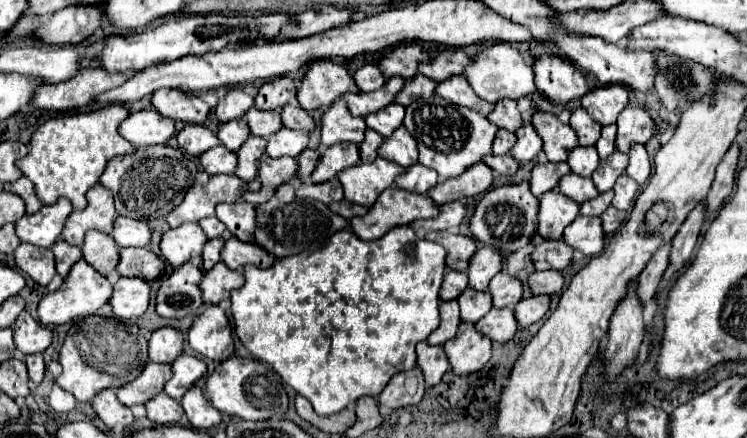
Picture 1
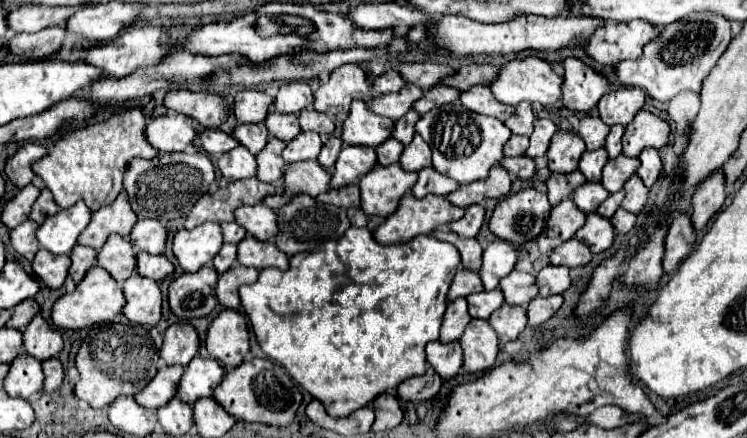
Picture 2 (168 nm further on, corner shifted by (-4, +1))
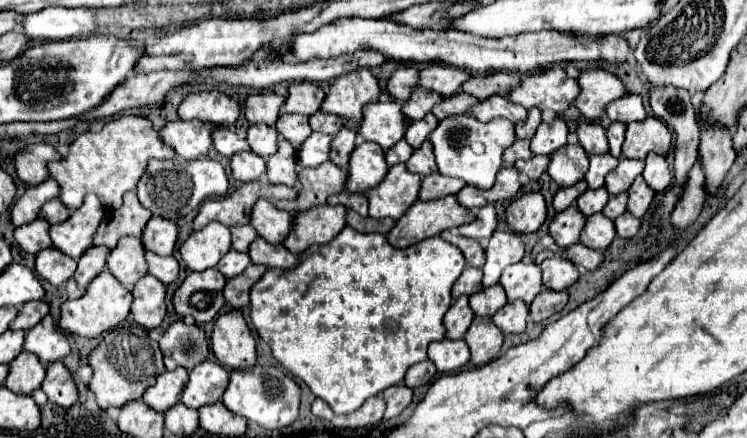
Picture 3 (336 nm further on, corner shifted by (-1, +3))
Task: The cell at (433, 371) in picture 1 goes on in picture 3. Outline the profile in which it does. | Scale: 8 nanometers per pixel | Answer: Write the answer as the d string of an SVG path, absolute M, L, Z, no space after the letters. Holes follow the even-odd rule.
M443 338L429 344L429 360L437 366L439 372L455 372L469 360L469 346L465 340Z

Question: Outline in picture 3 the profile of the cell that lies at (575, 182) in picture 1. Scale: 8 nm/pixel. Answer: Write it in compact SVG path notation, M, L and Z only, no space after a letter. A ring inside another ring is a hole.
M597 188L597 190L587 190L577 198L577 208L581 210L581 214L591 216L595 212L601 212L605 208L609 200L609 194L605 188Z

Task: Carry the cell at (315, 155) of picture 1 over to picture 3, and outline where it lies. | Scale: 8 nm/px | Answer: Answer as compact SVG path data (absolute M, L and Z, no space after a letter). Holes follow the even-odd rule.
M341 128L339 134L333 138L333 144L331 144L331 160L341 166L341 168L347 168L349 164L349 156L355 148L355 136L357 132L349 130L349 128Z

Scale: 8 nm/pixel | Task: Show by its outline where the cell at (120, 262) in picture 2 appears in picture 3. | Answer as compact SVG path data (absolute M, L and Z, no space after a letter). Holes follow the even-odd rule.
M127 236L121 238L117 248L111 250L107 258L107 270L125 286L133 288L139 278L147 274L147 262L145 262L145 246L139 238Z

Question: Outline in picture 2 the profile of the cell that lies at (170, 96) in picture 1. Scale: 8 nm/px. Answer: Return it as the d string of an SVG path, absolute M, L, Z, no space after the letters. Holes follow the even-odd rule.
M170 90L164 96L164 106L172 112L194 118L204 128L218 128L228 118L228 104L222 96L208 92Z

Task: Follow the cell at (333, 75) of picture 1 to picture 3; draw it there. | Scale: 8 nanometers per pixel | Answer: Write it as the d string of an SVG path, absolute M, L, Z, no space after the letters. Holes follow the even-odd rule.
M357 68L355 72L349 72L333 82L321 110L337 114L345 120L355 118L355 122L361 122L363 106L377 102L379 94L381 88L377 78L367 68Z

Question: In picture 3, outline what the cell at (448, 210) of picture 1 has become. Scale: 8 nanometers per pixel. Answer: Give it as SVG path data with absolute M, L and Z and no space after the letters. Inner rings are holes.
M487 204L483 206L475 220L469 222L469 224L463 224L459 226L459 234L461 236L467 236L467 238L491 238L491 234L495 232L497 228L497 212L495 212L495 206L493 204Z

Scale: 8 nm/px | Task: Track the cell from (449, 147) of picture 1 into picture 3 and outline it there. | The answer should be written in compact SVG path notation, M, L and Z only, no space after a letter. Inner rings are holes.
M465 114L441 120L439 126L429 134L429 140L435 146L437 166L443 176L461 178L477 188L491 188L501 168L503 152L515 142L515 128L509 120L497 118L483 124L473 114Z

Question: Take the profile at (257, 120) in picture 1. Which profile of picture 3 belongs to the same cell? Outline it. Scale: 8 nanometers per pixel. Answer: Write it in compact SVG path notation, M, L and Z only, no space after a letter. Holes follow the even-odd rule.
M283 114L283 116L279 116L277 130L295 148L299 148L303 144L303 140L307 140L313 132L309 126L309 118L305 114Z

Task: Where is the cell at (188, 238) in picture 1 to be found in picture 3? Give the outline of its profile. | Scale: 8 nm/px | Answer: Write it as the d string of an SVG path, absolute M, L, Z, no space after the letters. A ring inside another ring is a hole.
M213 222L189 236L189 240L181 246L181 256L191 270L207 270L215 268L221 256L225 256L225 252L229 250L231 250L229 226Z

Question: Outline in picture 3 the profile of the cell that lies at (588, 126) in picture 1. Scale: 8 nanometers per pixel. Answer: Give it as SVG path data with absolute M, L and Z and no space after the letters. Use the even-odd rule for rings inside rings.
M581 122L577 128L577 136L587 154L605 154L609 152L605 128L597 122Z

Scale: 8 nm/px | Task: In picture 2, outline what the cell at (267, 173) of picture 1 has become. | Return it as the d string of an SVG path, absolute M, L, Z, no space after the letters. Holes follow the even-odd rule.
M316 160L288 164L284 168L282 180L284 180L284 192L266 196L262 200L262 204L270 206L270 208L280 208L280 206L288 204L296 194L308 194L308 196L316 198L318 194L322 194L330 188L328 186L330 174L324 168L320 168L320 164Z

